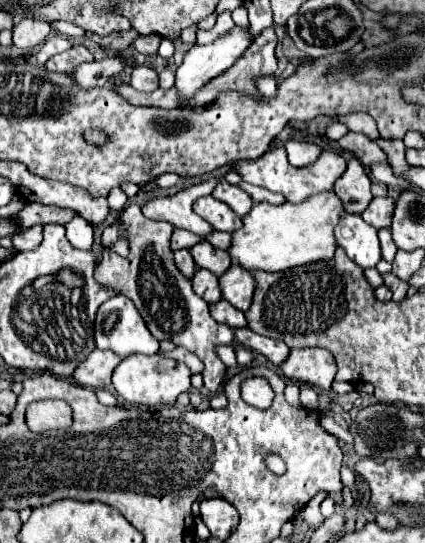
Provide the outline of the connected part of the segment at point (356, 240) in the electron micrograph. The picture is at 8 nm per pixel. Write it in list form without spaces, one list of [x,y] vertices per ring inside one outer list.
[[[345,212],[335,230],[335,238],[347,256],[361,268],[375,268],[381,260],[377,230],[363,222],[363,218],[357,214]]]

